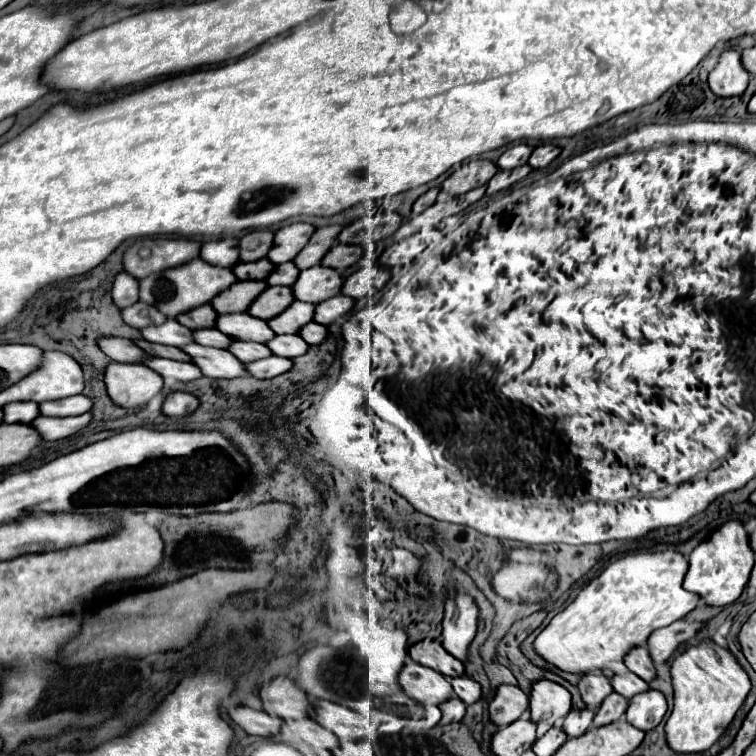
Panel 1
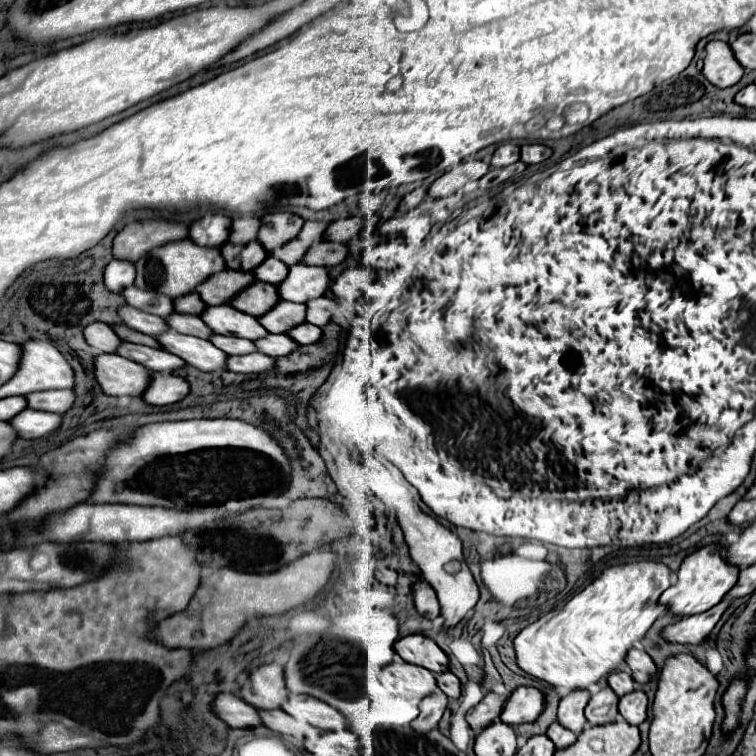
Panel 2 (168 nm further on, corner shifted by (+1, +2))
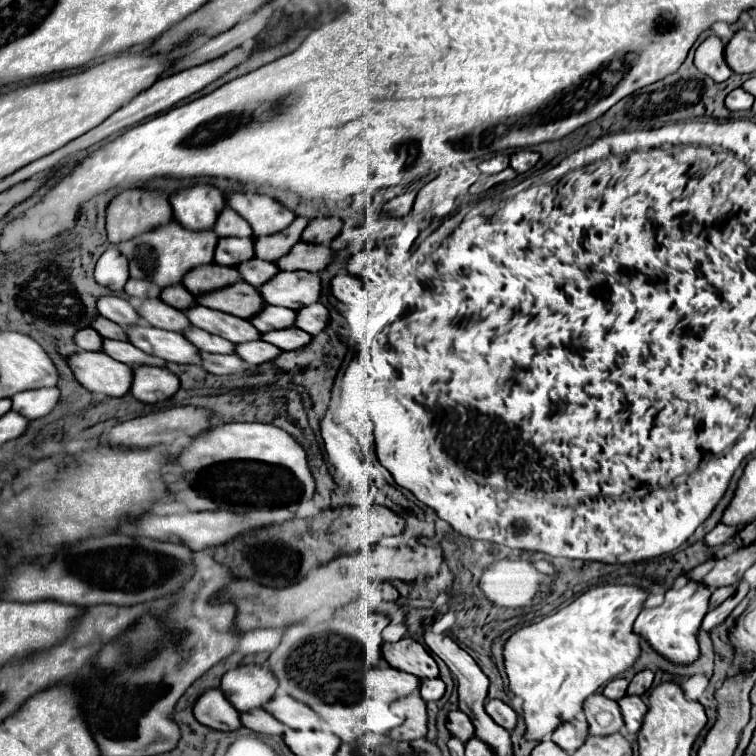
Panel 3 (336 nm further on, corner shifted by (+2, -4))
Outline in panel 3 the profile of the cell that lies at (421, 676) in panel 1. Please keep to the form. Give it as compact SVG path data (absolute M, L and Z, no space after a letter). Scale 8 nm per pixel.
M379 660L377 666L367 670L365 686L369 696L375 696L377 700L383 700L383 702L393 702L417 690L419 678L413 674L395 670L385 660Z

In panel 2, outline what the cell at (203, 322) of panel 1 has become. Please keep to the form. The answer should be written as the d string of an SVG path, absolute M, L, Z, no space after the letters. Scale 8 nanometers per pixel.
M192 294L192 296L182 296L182 298L174 300L174 310L180 314L200 316L206 310L206 304L202 302L202 298L198 294Z

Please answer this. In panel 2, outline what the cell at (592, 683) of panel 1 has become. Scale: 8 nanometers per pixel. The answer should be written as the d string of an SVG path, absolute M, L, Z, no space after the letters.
M574 690L570 692L566 698L562 698L560 706L558 706L558 720L562 726L570 728L572 732L580 734L582 728L586 726L586 718L584 718L584 708L590 700L590 692L588 690Z

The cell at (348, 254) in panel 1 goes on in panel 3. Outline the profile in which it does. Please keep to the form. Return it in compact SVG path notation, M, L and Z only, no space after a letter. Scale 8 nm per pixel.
M297 242L285 256L281 256L275 264L279 270L307 270L319 272L331 262L331 250L323 244Z

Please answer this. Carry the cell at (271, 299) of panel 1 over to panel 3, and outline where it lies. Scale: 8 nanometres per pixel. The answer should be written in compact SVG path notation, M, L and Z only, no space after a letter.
M237 282L233 286L225 286L213 292L205 292L195 296L197 304L213 308L213 310L221 310L221 312L229 312L233 316L239 318L253 318L261 308L263 308L263 300L259 296L259 292L249 286L247 282Z

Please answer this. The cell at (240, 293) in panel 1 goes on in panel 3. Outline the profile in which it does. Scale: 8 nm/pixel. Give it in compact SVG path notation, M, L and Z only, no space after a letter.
M215 262L211 264L203 264L203 266L195 266L193 270L189 270L183 276L183 286L193 294L205 294L211 290L217 290L221 286L231 286L235 282L239 282L241 276L237 272L237 268L233 266L219 266Z

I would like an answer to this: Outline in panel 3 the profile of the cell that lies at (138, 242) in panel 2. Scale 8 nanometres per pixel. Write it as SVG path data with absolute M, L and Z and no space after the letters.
M127 188L127 190L121 190L107 204L107 234L109 234L111 244L129 240L129 238L133 238L137 234L143 234L145 230L151 230L151 228L157 228L161 224L167 224L169 220L173 220L173 212L171 212L167 194L159 192L159 190Z

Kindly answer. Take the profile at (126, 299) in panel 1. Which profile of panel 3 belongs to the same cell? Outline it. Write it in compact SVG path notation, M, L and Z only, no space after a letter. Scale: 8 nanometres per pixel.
M107 248L95 264L95 280L113 292L123 290L129 278L127 258L117 248Z

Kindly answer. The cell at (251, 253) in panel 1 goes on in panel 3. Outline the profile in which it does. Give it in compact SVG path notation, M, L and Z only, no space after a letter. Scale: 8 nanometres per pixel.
M223 208L221 214L217 216L217 222L213 226L215 234L219 238L225 238L225 236L239 236L239 238L245 238L245 236L251 236L251 226L249 222L245 222L245 218L241 218L235 210L231 208Z

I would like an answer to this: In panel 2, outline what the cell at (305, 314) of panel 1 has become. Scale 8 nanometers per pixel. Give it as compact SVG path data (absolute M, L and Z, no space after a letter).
M280 300L274 310L258 318L260 324L272 332L272 334L284 334L290 328L302 324L306 320L306 304L296 304L296 302L284 302Z

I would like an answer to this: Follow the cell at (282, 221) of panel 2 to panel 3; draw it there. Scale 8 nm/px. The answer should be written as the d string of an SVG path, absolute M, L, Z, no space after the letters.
M231 192L227 194L227 206L233 208L251 224L253 236L275 234L277 230L283 230L285 226L289 226L289 222L293 222L295 218L291 210L287 210L275 198L263 196L263 194Z

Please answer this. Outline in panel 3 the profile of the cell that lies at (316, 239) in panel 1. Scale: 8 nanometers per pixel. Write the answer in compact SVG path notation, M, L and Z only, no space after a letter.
M297 216L285 230L271 234L271 236L255 236L253 238L253 250L255 258L275 262L277 258L285 256L295 242L301 240L301 230L307 226L307 218Z

